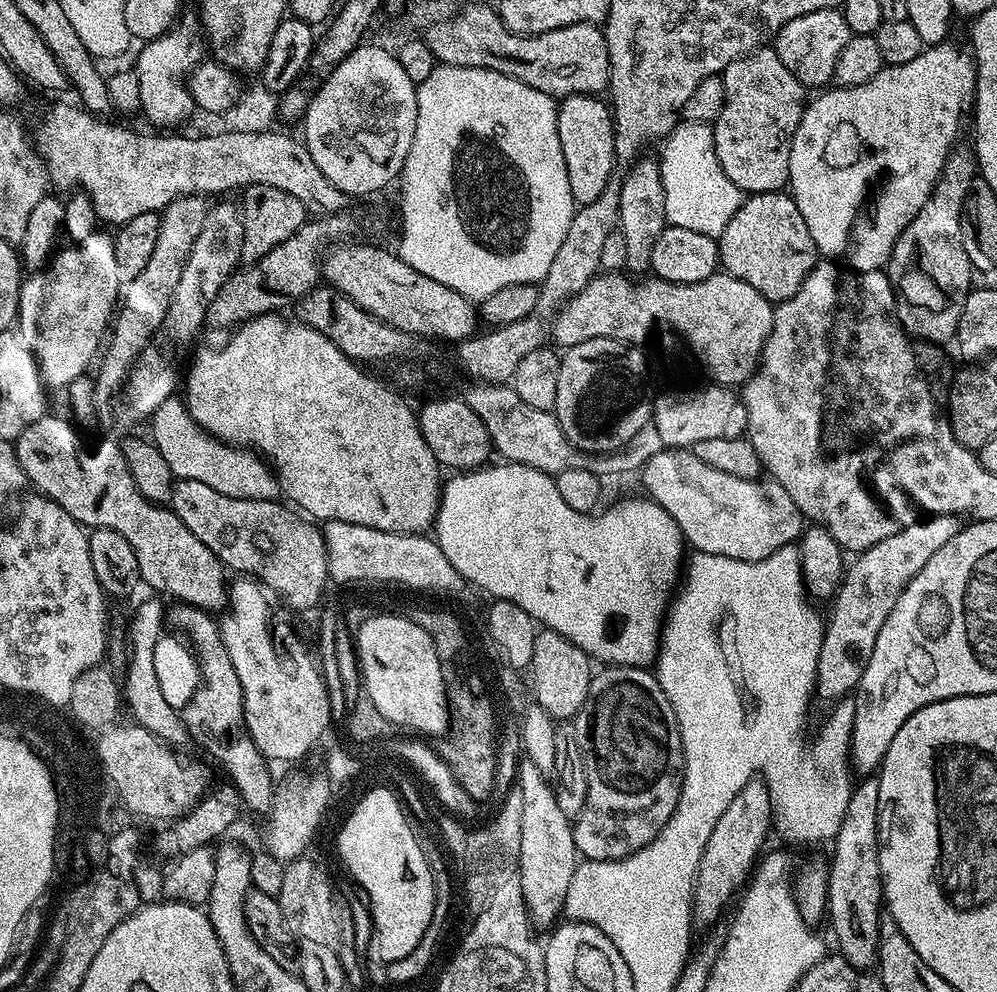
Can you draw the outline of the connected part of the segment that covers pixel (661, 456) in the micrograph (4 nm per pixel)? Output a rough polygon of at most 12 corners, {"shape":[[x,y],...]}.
{"shape":[[667,448],[650,499],[696,552],[754,562],[799,541],[794,498]]}

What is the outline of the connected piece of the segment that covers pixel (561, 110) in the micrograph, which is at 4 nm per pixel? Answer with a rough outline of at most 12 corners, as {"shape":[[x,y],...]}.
{"shape":[[599,95],[559,101],[558,142],[577,205],[610,187],[612,110]]}

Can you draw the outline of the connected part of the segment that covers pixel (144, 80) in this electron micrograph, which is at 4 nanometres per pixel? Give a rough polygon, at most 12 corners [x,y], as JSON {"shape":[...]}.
{"shape":[[186,12],[136,56],[140,112],[180,124],[197,111],[186,81],[205,59]]}

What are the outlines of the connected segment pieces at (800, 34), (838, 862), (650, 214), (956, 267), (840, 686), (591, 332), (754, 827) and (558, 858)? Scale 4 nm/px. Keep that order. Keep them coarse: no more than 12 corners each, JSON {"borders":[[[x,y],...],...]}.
{"borders":[[[843,11],[790,18],[774,37],[805,89],[833,83],[852,35]],[[880,777],[853,787],[831,841],[839,955],[880,955]],[[659,159],[618,184],[624,268],[647,273],[668,224]],[[953,147],[886,265],[908,335],[947,345],[974,287]],[[929,516],[847,565],[826,616],[815,695],[860,687],[906,586],[962,527]],[[723,270],[601,271],[560,307],[561,349],[640,346],[659,324],[717,385],[760,363],[774,304]],[[746,782],[718,818],[692,885],[714,923],[747,885],[773,822],[768,785]],[[520,761],[518,865],[533,925],[561,919],[578,863],[555,787]]]}

